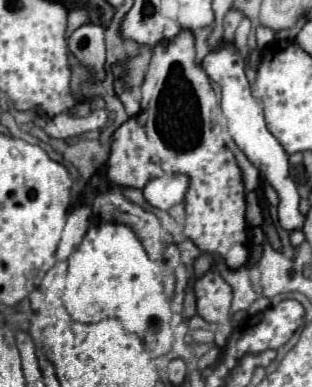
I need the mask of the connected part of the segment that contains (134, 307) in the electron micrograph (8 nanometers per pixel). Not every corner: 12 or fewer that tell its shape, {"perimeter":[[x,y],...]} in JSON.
{"perimeter":[[93,222],[69,258],[75,322],[121,320],[173,348],[161,264],[131,228]]}

